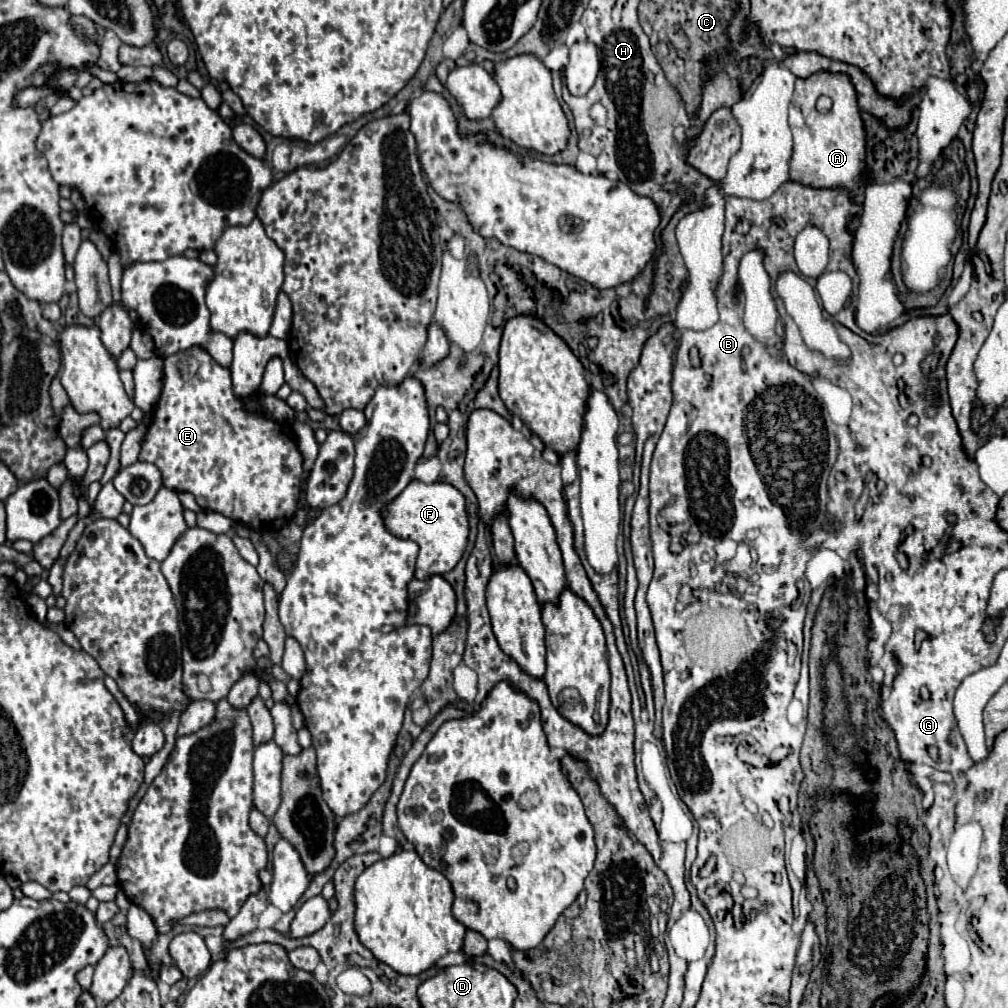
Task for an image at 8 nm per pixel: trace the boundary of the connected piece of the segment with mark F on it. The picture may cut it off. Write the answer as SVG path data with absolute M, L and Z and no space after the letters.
M412 480L406 490L384 508L384 522L388 530L398 538L414 540L420 546L416 578L428 578L432 574L450 572L462 558L468 544L468 516L464 496L446 482L424 484Z

